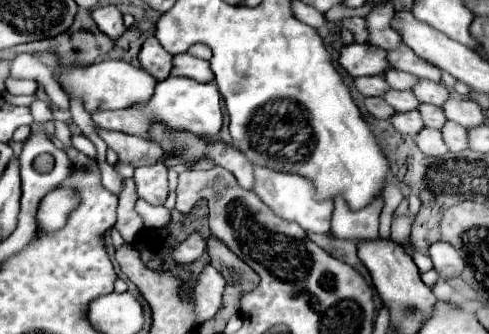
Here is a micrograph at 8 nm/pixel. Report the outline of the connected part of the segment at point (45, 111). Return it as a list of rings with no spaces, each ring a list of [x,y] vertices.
[[[33,101],[31,105],[29,105],[29,109],[31,109],[31,115],[33,115],[33,119],[35,119],[35,123],[37,125],[41,125],[41,123],[45,123],[45,121],[49,121],[51,119],[51,109],[47,107],[47,103],[43,103],[43,101]]]

